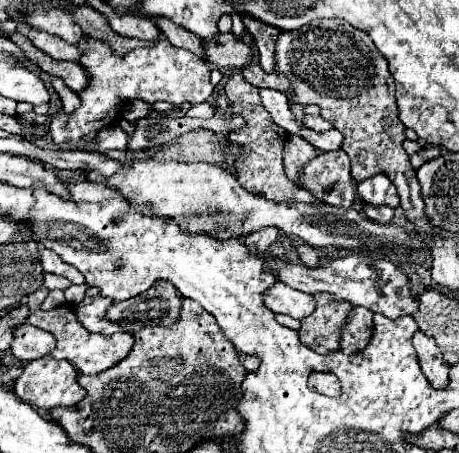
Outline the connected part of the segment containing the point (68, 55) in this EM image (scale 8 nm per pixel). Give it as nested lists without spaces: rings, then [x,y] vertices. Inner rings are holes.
[[[19,20],[17,30],[19,30],[23,36],[27,36],[27,38],[33,42],[33,46],[37,46],[41,52],[49,54],[49,56],[55,58],[55,60],[75,62],[75,60],[81,56],[81,52],[79,52],[77,46],[69,46],[69,44],[63,42],[59,36],[51,36],[51,34],[47,34],[47,32],[29,28],[27,22],[23,22],[23,20]]]

